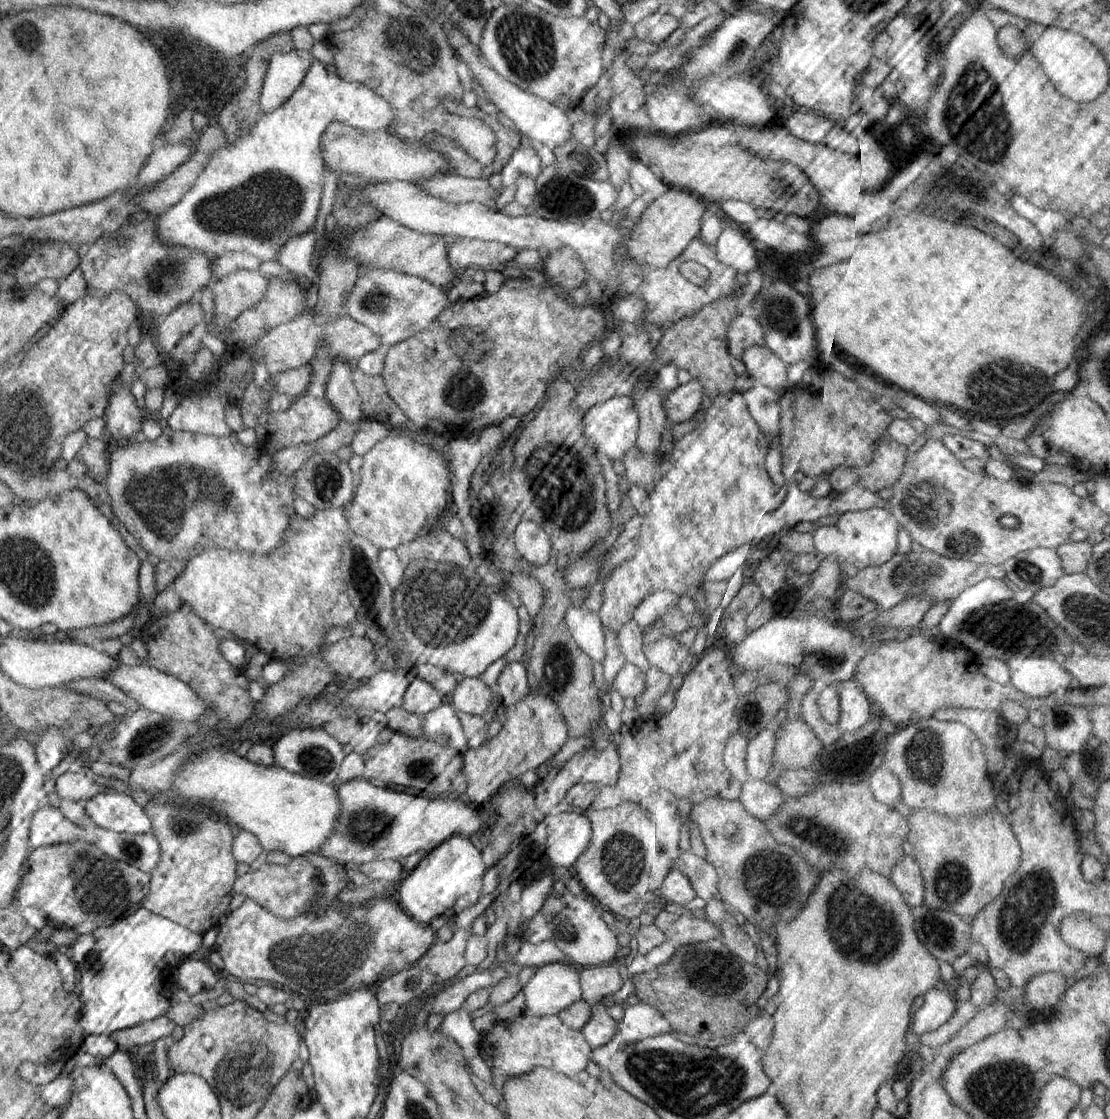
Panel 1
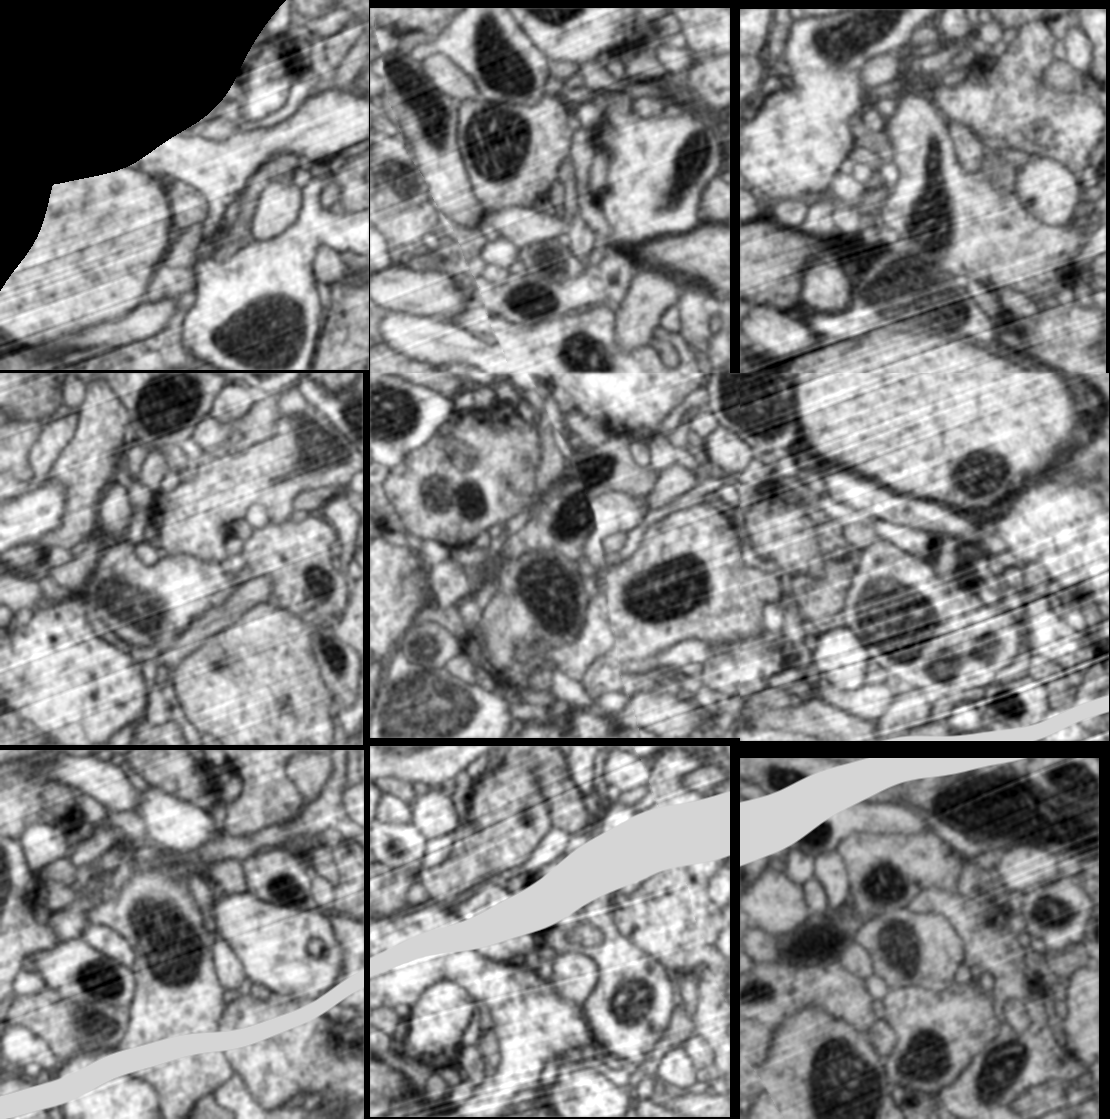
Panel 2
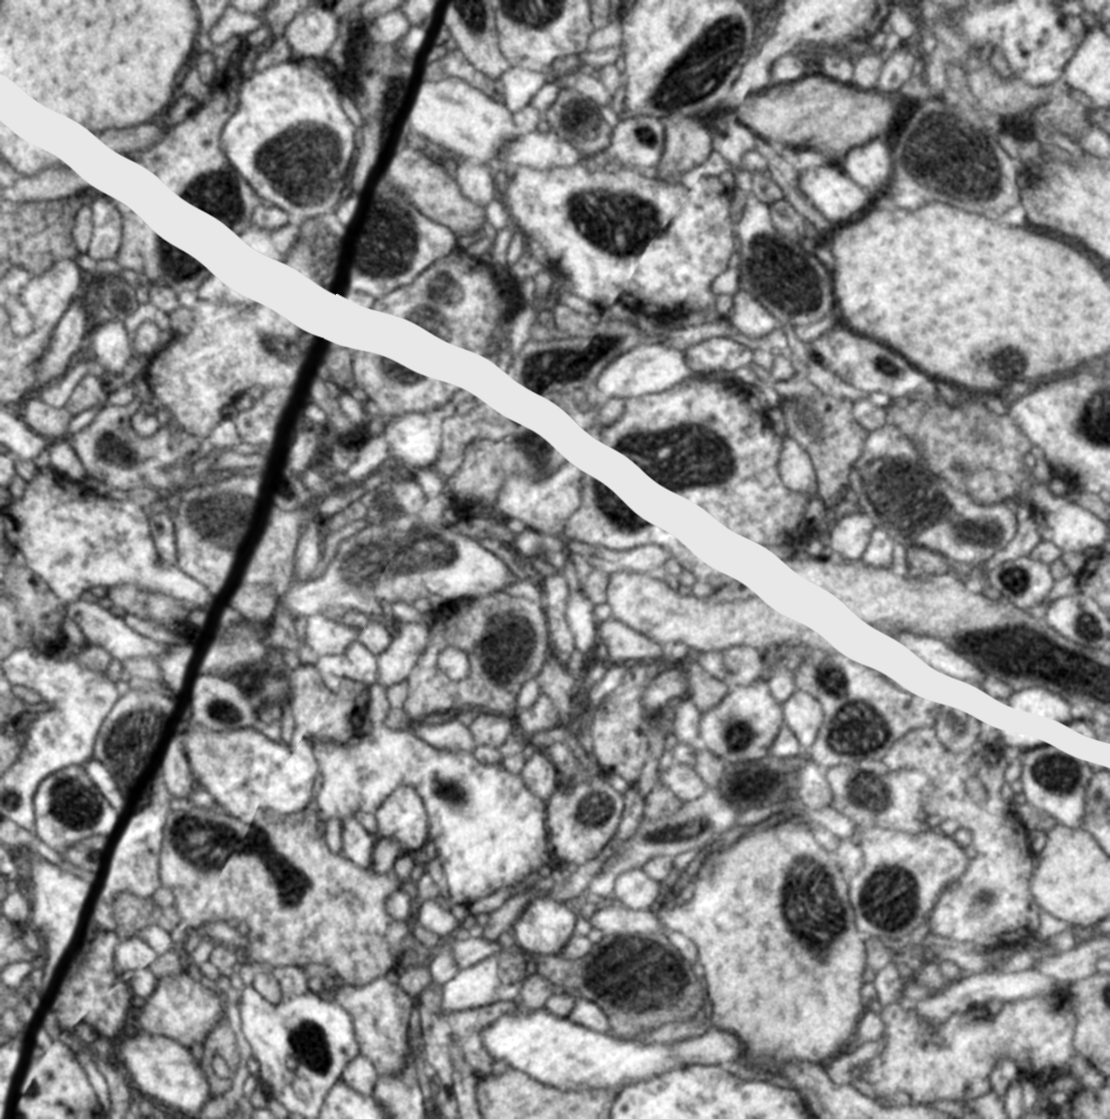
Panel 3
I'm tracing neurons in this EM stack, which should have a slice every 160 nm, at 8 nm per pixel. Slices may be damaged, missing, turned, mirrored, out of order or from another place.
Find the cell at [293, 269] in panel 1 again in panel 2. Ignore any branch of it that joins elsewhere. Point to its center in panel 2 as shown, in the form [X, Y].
[395, 417]

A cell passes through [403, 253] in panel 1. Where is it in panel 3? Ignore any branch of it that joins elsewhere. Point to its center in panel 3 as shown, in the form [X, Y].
[420, 178]

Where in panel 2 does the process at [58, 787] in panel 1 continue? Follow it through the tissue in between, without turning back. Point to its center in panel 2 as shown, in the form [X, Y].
[175, 1020]

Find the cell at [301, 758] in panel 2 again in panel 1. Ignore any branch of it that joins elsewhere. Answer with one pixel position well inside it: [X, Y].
[355, 657]

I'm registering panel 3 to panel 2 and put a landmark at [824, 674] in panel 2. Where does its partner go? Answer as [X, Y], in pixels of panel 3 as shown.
[834, 543]

